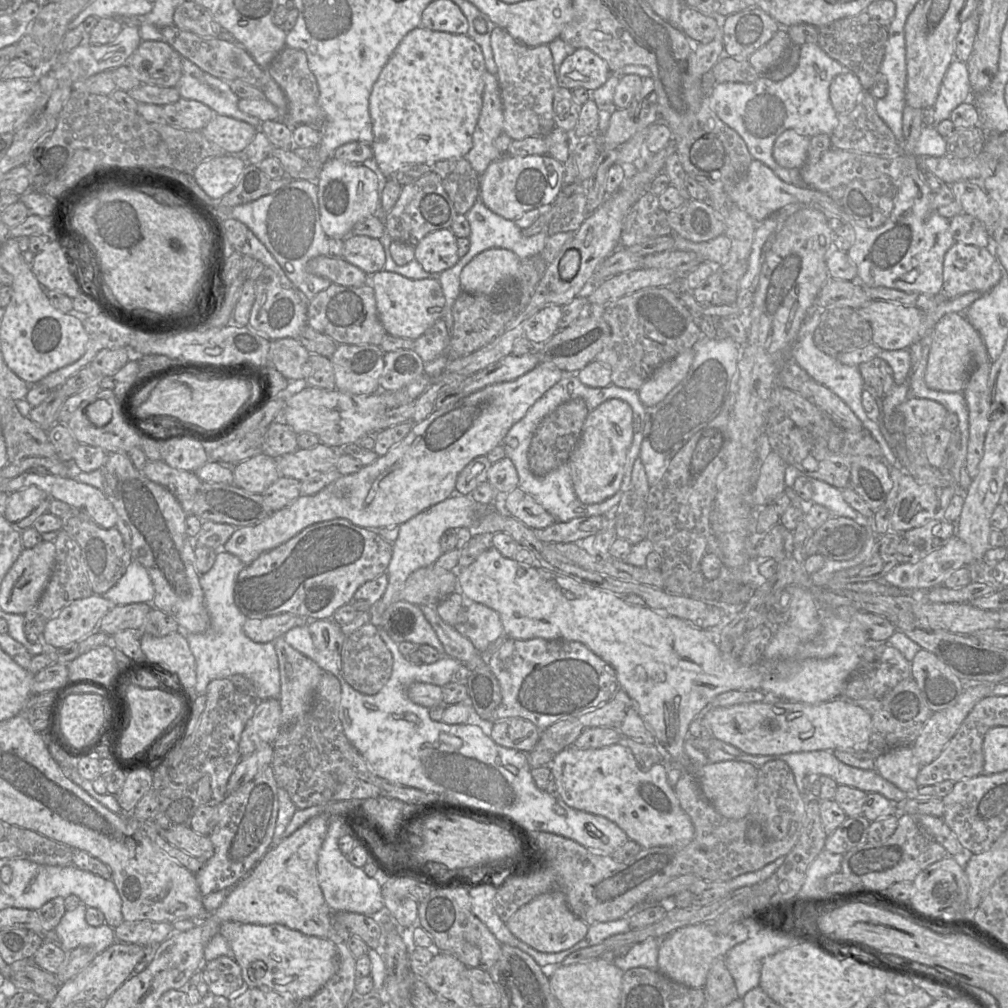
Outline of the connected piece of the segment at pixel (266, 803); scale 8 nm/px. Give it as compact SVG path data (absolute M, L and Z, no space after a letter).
M271 765L260 771L253 780L236 791L228 793L224 800L220 804L217 804L218 823L209 835L209 839L214 847L214 854L195 873L203 896L223 889L232 889L251 872L273 845L278 810L278 786Z

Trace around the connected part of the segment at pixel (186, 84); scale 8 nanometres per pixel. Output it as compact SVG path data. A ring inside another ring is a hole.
M181 56L182 76L175 88L181 98L196 100L211 108L215 115L224 115L244 121L260 131L262 121L238 108L240 98L228 83L201 70Z

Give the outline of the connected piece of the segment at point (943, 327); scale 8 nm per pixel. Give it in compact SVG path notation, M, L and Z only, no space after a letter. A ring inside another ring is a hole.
M963 313L945 315L934 325L926 339L926 345L930 345L930 355L924 380L932 390L962 392L972 370L990 360L981 336Z

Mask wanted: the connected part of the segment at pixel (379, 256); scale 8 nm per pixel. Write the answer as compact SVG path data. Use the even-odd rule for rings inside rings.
M349 235L344 239L342 258L367 275L384 270L385 250L379 239Z

